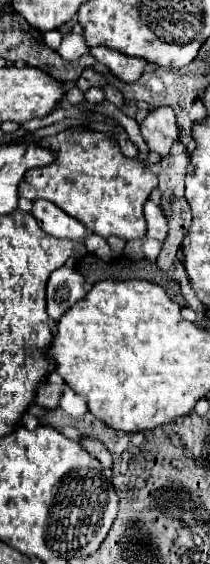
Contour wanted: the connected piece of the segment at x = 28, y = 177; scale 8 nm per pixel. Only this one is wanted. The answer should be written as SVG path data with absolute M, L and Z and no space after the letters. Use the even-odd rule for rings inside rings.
M73 126L55 136L41 138L41 144L49 144L51 150L57 150L57 162L53 162L53 166L29 170L19 184L21 198L31 202L39 198L49 200L101 238L117 236L123 240L135 240L145 236L147 226L143 204L157 186L157 176L149 168L139 160L125 158L117 140L97 130Z

